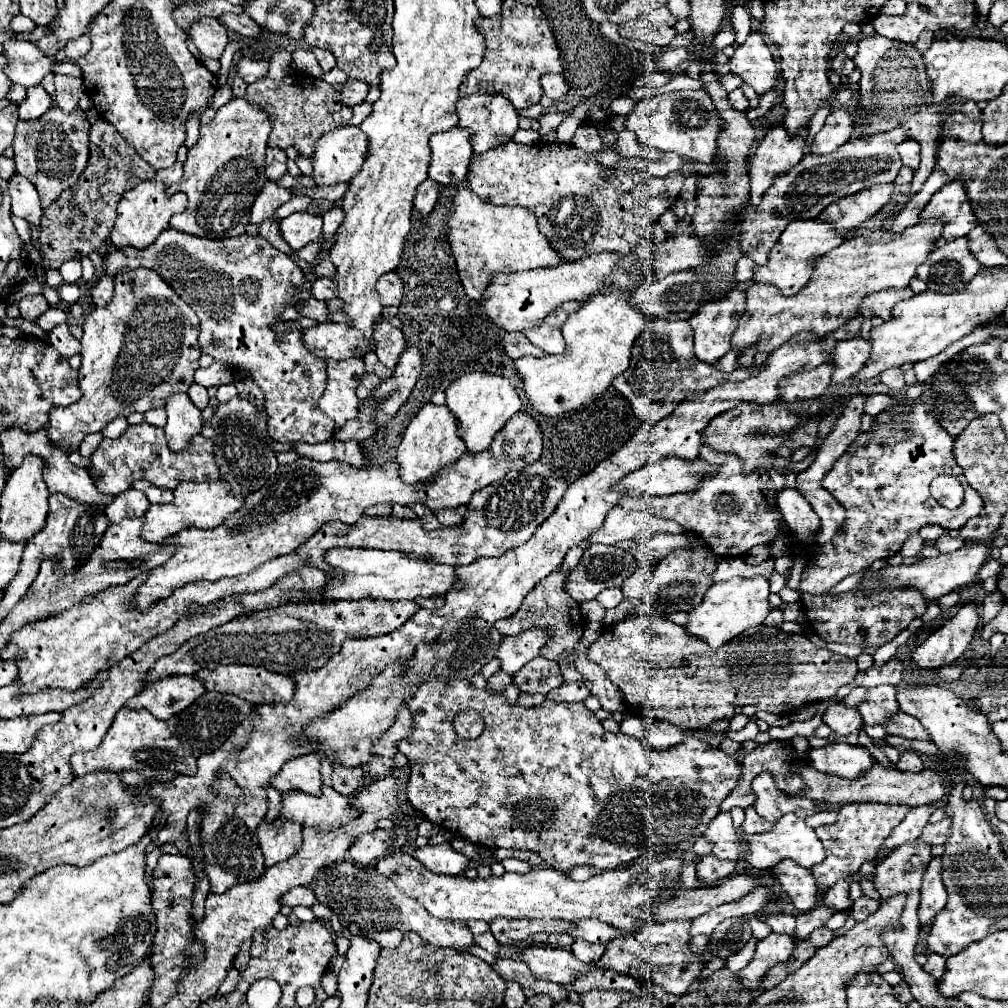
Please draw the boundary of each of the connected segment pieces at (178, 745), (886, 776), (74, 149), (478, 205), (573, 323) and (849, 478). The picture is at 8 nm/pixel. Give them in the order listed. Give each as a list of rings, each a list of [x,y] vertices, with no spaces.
[[[206,691],[196,703],[192,703],[184,713],[170,717],[168,721],[156,719],[150,711],[128,709],[122,707],[112,727],[108,729],[104,741],[88,753],[74,753],[70,757],[70,765],[74,767],[74,775],[82,777],[86,773],[94,773],[100,769],[124,771],[124,769],[170,769],[184,775],[196,773],[196,759],[204,753],[212,753],[218,749],[232,729],[240,725],[246,717],[254,715],[254,705],[228,693]]]
[[[874,763],[860,775],[860,779],[840,779],[836,775],[824,775],[824,771],[816,771],[812,765],[800,767],[800,779],[804,779],[804,791],[802,795],[816,801],[826,801],[832,805],[844,805],[844,803],[866,803],[866,801],[878,801],[878,803],[898,803],[908,807],[918,805],[930,805],[934,801],[944,801],[944,795],[948,795],[948,785],[944,785],[944,775],[936,771],[920,771],[920,773],[902,773],[898,769],[888,769],[880,763]]]
[[[50,107],[40,119],[18,121],[16,139],[12,143],[16,173],[24,175],[38,189],[42,207],[52,205],[64,189],[72,187],[90,159],[90,123],[80,107],[64,113],[60,107]]]
[[[458,187],[454,197],[452,197],[452,211],[446,217],[446,235],[450,241],[450,249],[456,259],[456,269],[462,279],[464,291],[468,293],[470,299],[482,299],[484,289],[496,271],[504,273],[518,273],[518,271],[528,271],[528,269],[538,269],[538,267],[556,267],[562,263],[558,253],[548,245],[548,239],[538,231],[536,225],[536,215],[524,207],[498,207],[490,205],[482,199],[478,199],[476,193],[472,193],[468,187]]]
[[[612,289],[592,297],[594,299],[582,303],[582,307],[566,319],[562,327],[566,351],[562,355],[528,355],[514,361],[514,369],[522,377],[524,395],[530,407],[544,417],[578,411],[600,399],[612,385],[614,377],[628,369],[632,345],[648,325],[648,317],[636,311],[634,303],[630,301],[632,293]]]
[[[902,405],[894,413],[878,415],[864,439],[866,441],[856,439],[850,445],[848,455],[842,455],[822,479],[822,487],[846,509],[846,519],[836,537],[824,545],[816,539],[808,545],[788,539],[790,553],[800,555],[806,561],[800,583],[802,593],[826,593],[844,577],[868,569],[876,559],[898,553],[902,543],[916,535],[924,525],[940,525],[952,531],[960,529],[968,519],[982,511],[980,495],[964,481],[964,501],[958,509],[950,511],[930,495],[928,487],[934,477],[960,477],[962,471],[952,457],[954,439],[940,427],[926,405]]]

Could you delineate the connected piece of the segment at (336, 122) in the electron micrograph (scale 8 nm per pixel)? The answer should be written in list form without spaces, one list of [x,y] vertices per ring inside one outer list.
[[[292,73],[284,79],[260,79],[246,89],[246,97],[250,103],[256,103],[262,111],[266,111],[268,119],[272,121],[272,133],[268,139],[270,147],[296,147],[302,155],[310,157],[314,153],[314,141],[320,139],[324,133],[348,125],[352,117],[352,109],[340,103],[340,91],[336,91],[326,81],[314,79],[306,73]]]

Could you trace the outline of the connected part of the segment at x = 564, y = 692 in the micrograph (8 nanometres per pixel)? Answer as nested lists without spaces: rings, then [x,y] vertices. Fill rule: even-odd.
[[[562,683],[556,691],[550,691],[546,699],[556,703],[572,703],[572,701],[584,701],[590,695],[588,687],[584,683]]]

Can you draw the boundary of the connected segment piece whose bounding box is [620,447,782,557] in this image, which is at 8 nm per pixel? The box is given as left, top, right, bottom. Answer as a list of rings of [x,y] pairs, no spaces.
[[[700,447],[700,459],[718,467],[718,473],[710,479],[702,479],[700,487],[692,493],[676,493],[668,497],[628,497],[620,499],[626,509],[644,509],[662,519],[672,519],[682,525],[684,531],[696,533],[708,549],[720,557],[740,557],[756,545],[770,545],[780,533],[777,512],[766,510],[768,498],[759,486],[760,473],[742,473],[740,459],[732,453],[716,453],[710,447]]]

